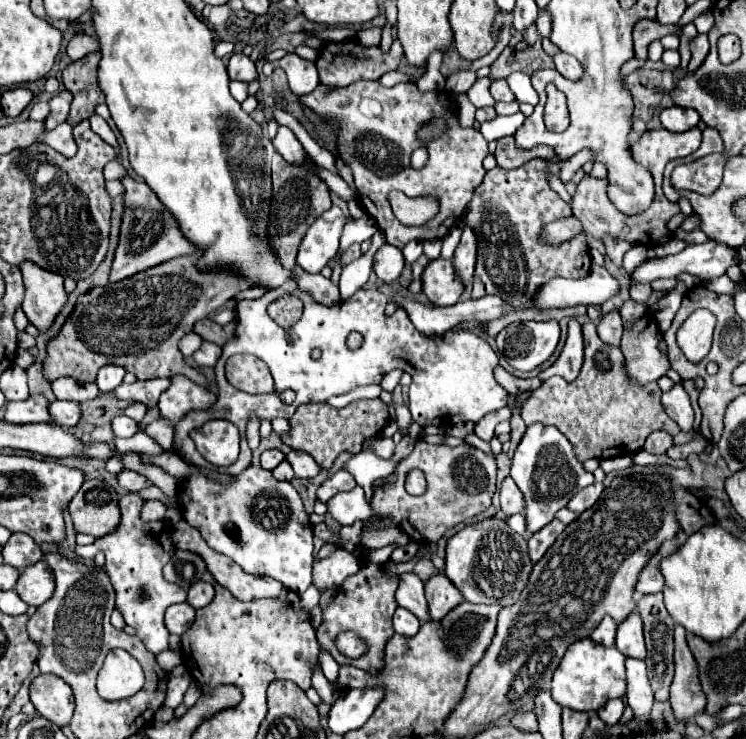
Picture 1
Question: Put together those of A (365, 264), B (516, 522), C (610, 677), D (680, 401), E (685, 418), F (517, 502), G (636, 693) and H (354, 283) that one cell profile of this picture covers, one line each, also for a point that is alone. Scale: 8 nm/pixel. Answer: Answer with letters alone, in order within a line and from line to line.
A H
B
C
D E
F
G

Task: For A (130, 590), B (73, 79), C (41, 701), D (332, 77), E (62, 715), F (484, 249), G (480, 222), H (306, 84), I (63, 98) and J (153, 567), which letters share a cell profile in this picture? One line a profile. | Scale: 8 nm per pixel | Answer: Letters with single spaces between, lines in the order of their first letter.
A J
B
C E
D
F G
H
I

